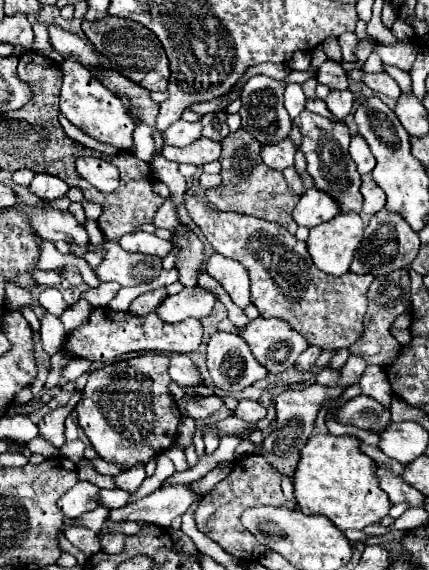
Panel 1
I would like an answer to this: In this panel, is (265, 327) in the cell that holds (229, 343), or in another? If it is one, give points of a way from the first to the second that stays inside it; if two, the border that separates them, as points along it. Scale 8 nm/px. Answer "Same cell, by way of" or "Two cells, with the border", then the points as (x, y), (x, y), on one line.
Two cells, with the border (218, 331), (240, 336), (250, 347), (253, 359), (256, 359), (257, 363), (264, 366), (265, 371), (269, 373)

